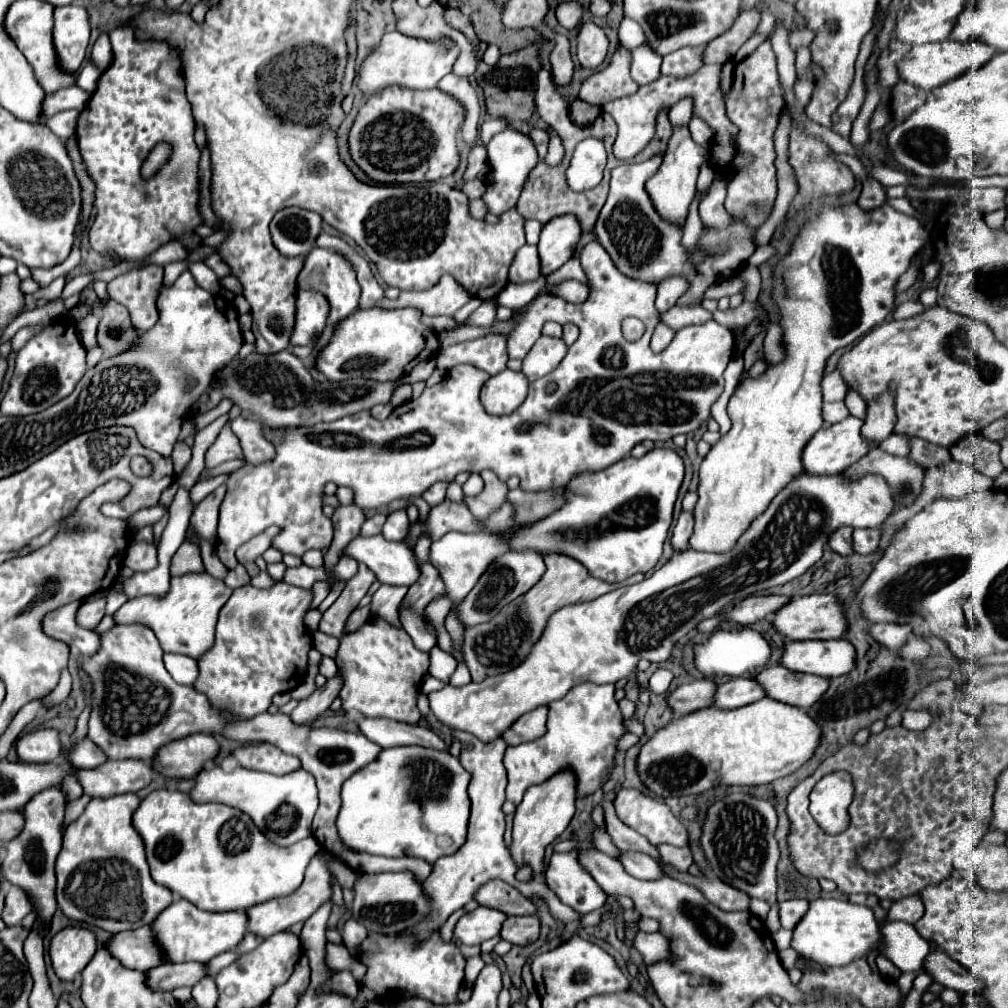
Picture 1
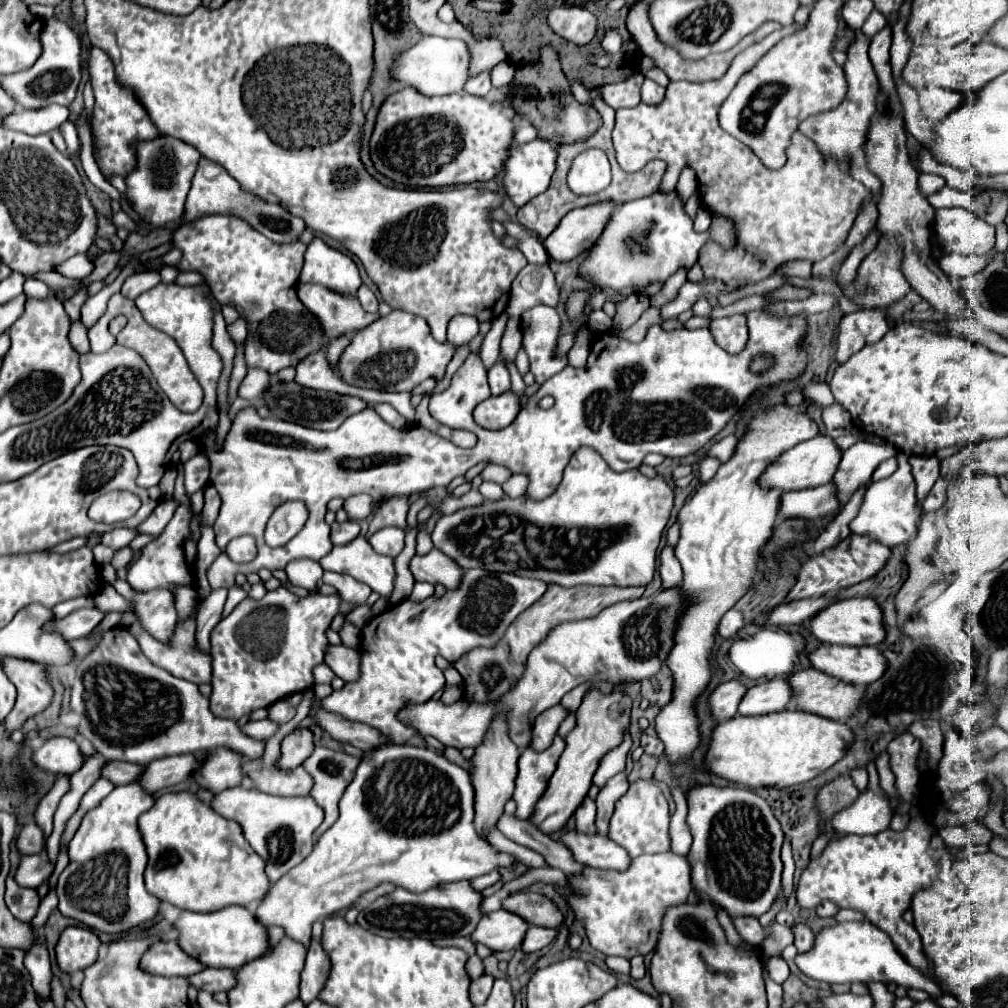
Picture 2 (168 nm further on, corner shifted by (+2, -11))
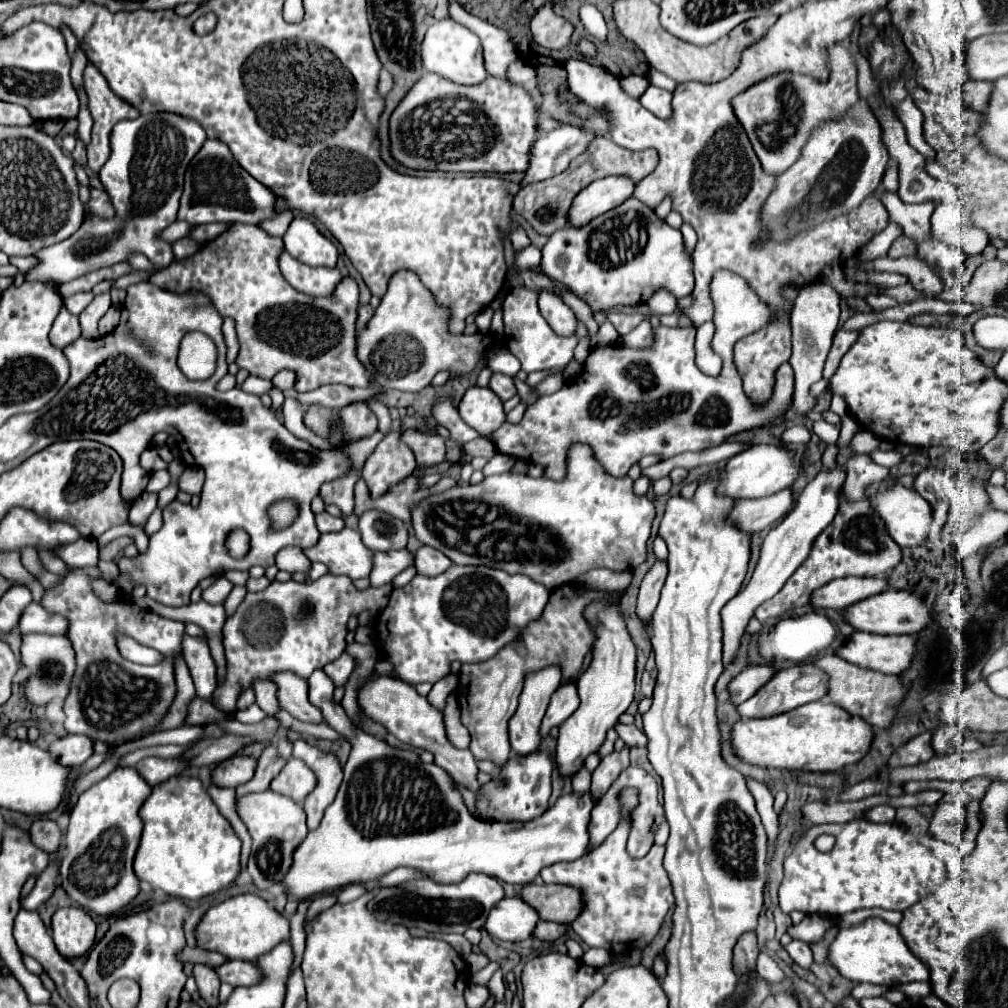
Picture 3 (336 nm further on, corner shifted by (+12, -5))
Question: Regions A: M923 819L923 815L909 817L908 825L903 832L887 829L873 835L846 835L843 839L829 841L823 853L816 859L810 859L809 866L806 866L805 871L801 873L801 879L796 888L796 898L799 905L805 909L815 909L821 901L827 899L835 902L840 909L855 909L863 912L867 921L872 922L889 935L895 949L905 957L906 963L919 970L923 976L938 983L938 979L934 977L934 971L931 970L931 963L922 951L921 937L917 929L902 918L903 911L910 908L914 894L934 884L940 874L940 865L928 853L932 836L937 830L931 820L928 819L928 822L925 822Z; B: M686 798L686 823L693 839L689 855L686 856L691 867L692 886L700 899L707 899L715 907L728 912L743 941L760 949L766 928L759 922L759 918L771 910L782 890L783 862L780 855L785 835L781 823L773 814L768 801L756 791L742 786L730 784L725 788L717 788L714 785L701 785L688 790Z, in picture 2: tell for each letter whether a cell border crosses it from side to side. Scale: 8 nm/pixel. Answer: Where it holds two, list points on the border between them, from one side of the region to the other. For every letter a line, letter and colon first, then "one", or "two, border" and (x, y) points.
A: one
B: two, border (732, 919), (735, 915), (753, 915), (758, 919)

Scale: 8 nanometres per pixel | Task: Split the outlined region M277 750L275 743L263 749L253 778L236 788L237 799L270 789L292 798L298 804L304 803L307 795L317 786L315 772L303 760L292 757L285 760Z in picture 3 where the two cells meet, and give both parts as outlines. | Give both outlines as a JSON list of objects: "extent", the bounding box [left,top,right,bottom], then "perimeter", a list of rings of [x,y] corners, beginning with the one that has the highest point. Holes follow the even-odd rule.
[{"extent":[236,743,286,799],"perimeter":[[[275,743],[267,745],[258,758],[255,775],[249,782],[236,788],[237,799],[242,796],[270,789],[271,782],[281,772],[286,760],[277,753]]]},{"extent":[270,757,317,804],"perimeter":[[[290,757],[281,772],[271,782],[270,790],[302,804],[315,786],[317,786],[315,772],[303,760]]]}]

